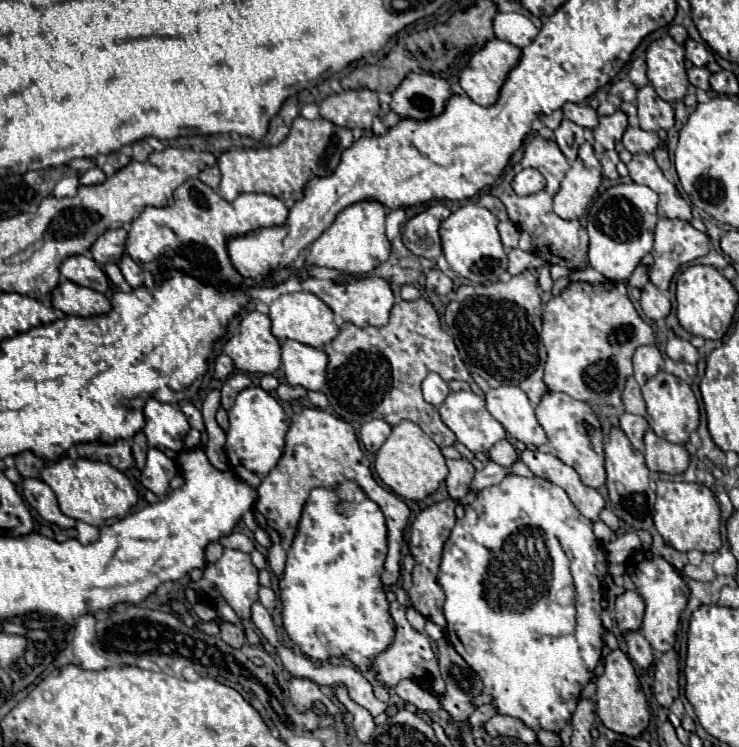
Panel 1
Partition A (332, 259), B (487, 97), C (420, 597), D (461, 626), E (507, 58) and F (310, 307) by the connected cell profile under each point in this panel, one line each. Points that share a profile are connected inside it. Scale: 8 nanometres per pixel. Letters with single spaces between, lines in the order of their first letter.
A
B E
C
D
F

